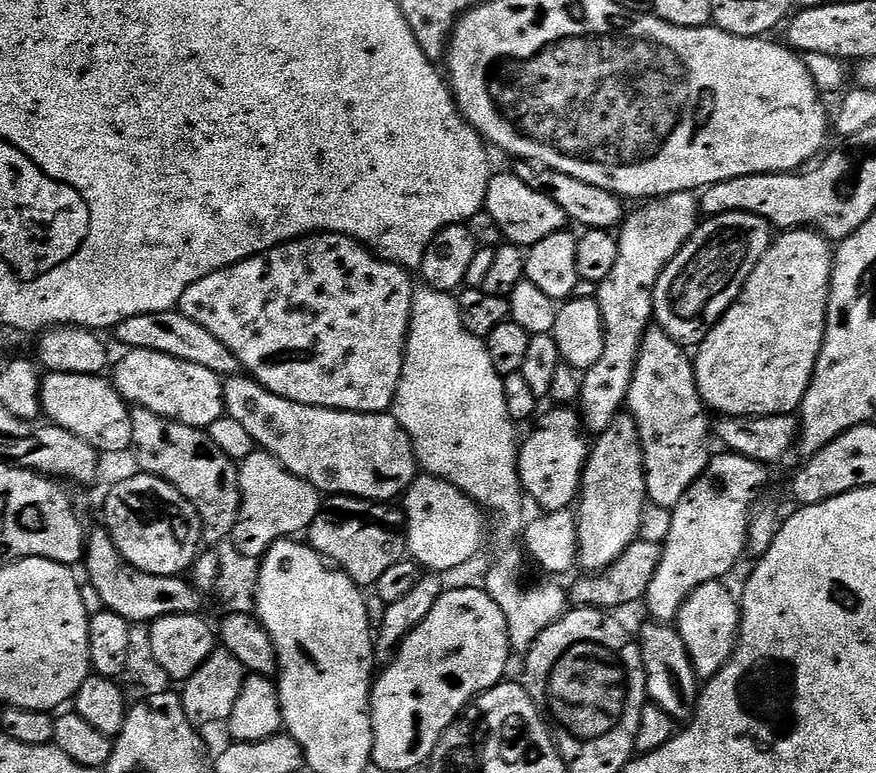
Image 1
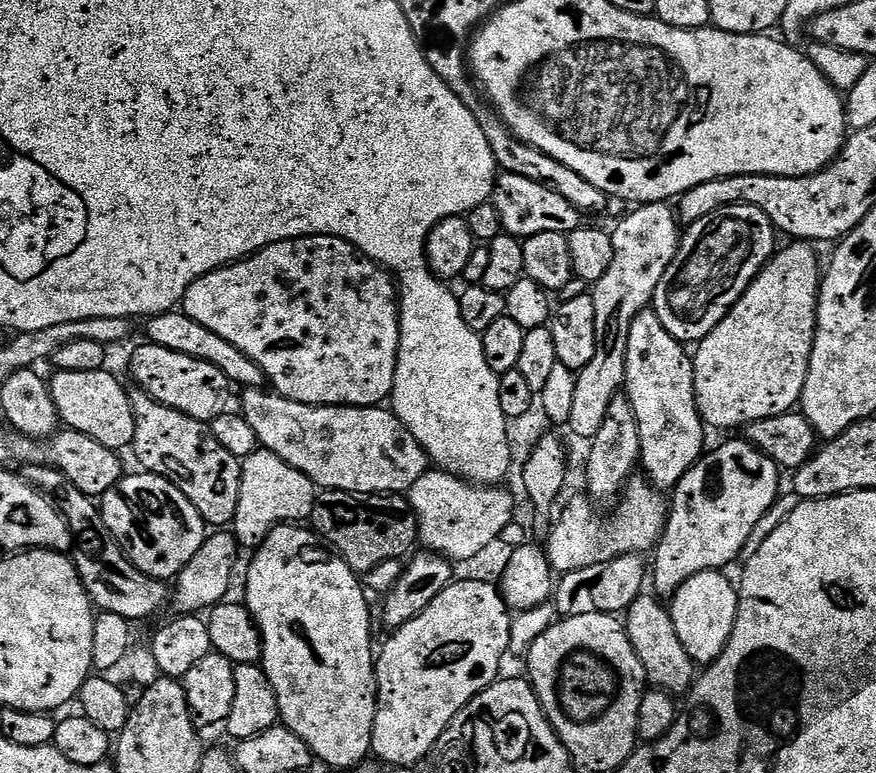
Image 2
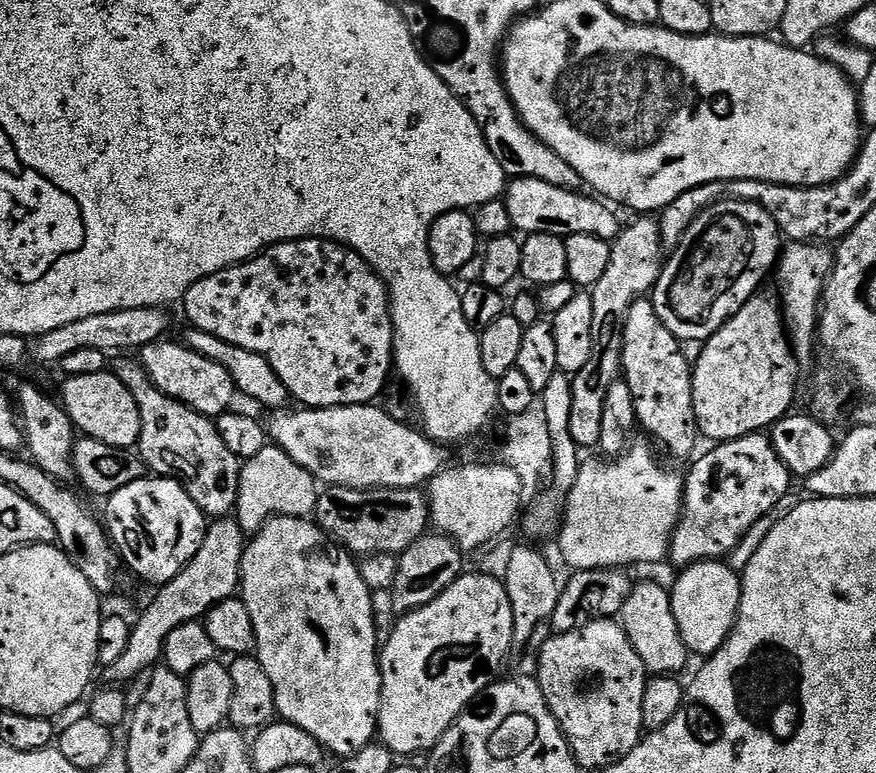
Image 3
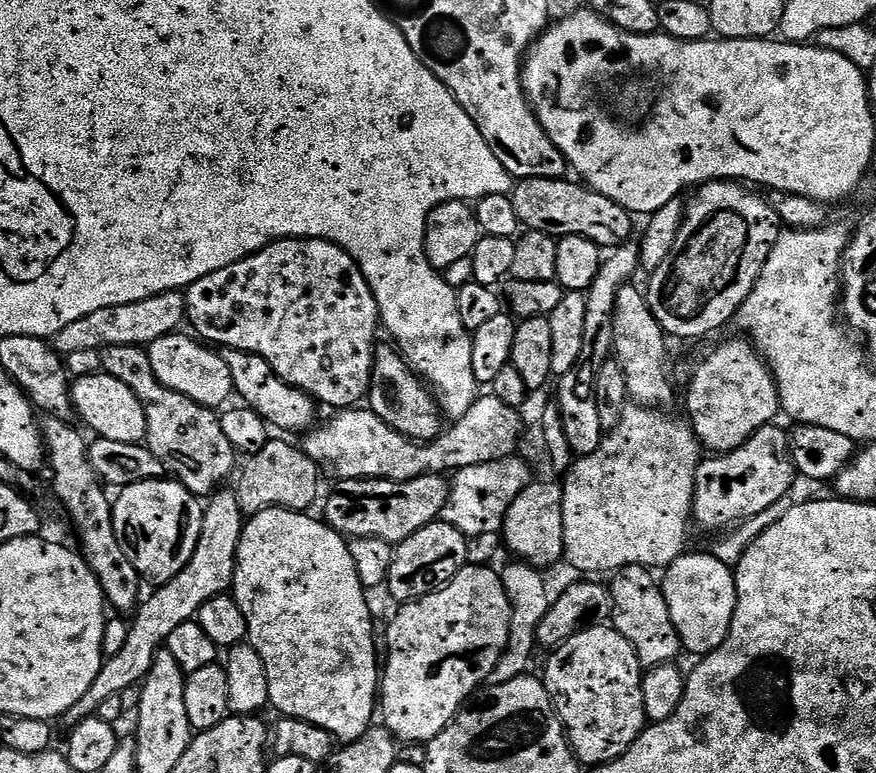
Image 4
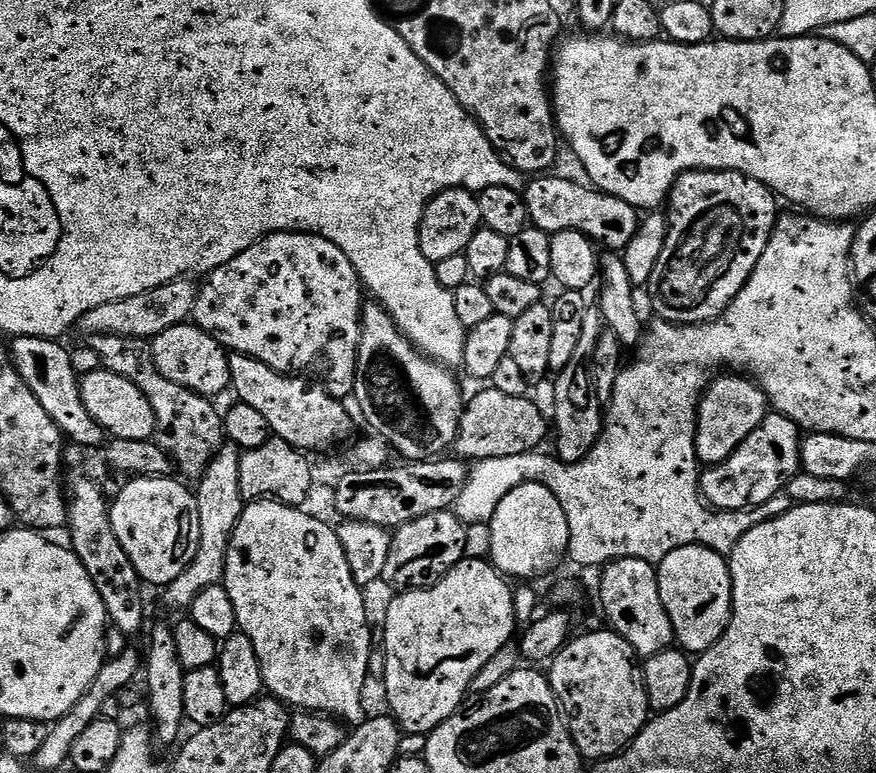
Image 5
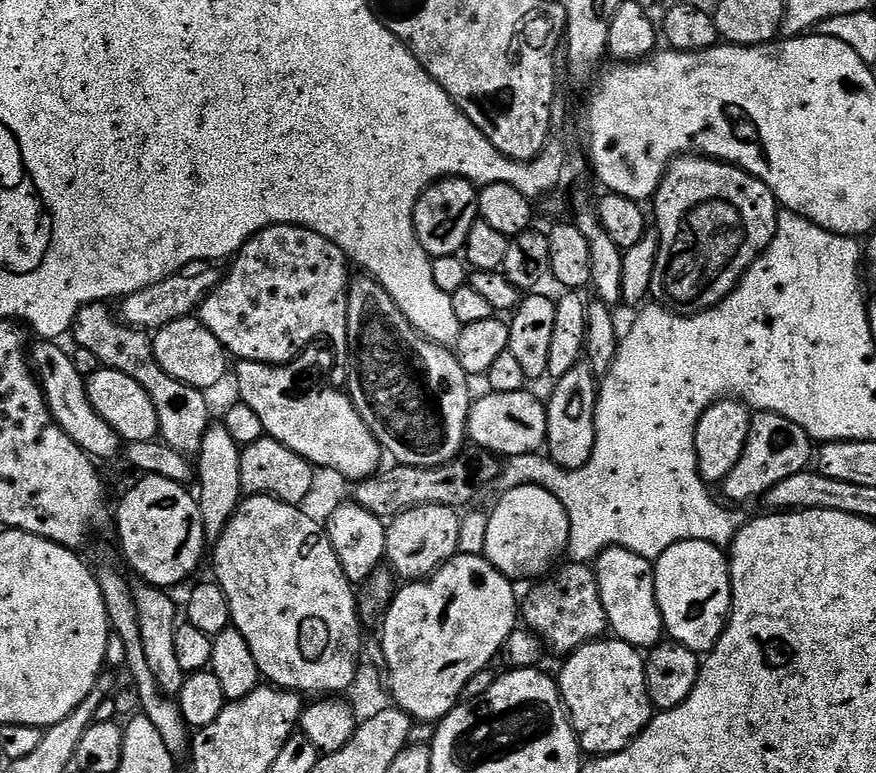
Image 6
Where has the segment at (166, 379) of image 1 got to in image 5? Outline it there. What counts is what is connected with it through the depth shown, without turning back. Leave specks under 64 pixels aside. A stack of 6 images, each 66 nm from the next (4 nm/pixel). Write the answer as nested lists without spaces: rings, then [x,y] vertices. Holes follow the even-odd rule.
[[[194,322],[170,326],[170,330],[158,334],[150,343],[158,370],[162,370],[170,382],[178,382],[178,386],[186,386],[186,390],[194,390],[209,398],[230,387],[229,353]]]

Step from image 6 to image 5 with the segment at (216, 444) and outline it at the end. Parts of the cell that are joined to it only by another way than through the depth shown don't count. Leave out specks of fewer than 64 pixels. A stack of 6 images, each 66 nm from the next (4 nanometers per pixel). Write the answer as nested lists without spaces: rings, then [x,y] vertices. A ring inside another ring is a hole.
[[[224,443],[216,453],[216,459],[199,479],[197,488],[194,488],[194,495],[198,502],[198,554],[170,582],[164,589],[164,604],[168,608],[191,609],[194,598],[202,594],[210,586],[221,583],[226,570],[226,550],[230,546],[230,538],[242,518],[246,502],[242,498],[242,486],[238,486],[238,474],[240,473],[241,449],[234,444]]]

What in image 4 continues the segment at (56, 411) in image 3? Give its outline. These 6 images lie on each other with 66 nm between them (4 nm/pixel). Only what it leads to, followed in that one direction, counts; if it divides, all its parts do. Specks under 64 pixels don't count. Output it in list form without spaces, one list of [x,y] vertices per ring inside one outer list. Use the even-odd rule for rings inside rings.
[[[45,415],[39,425],[40,435],[44,438],[46,468],[52,471],[52,488],[56,491],[57,498],[64,503],[64,508],[80,535],[79,547],[82,549],[84,561],[90,566],[94,578],[98,578],[105,601],[120,611],[117,613],[135,613],[142,600],[142,578],[138,570],[134,570],[130,558],[126,558],[122,546],[118,546],[118,534],[114,534],[112,517],[113,501],[110,496],[108,500],[107,494],[104,493],[105,485],[97,479],[88,462],[89,441],[84,440],[85,433],[79,427],[74,428],[73,423],[59,420],[57,416]]]

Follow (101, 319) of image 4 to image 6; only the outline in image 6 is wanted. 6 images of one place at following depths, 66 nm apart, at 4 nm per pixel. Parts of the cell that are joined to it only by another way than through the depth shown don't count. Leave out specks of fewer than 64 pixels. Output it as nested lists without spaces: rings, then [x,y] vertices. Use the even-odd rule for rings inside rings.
[[[212,262],[191,264],[184,268],[183,274],[177,274],[158,282],[154,286],[146,286],[134,294],[123,297],[119,301],[119,319],[132,328],[155,330],[162,326],[170,326],[170,322],[178,322],[182,318],[193,315],[203,304],[204,299],[215,290],[222,279],[217,265]]]

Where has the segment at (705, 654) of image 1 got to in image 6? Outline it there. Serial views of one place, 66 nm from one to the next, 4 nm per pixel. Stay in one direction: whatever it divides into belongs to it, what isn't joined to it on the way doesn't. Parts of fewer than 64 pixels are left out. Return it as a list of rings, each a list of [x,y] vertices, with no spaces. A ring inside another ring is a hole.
[[[691,540],[690,542],[678,542],[666,550],[654,562],[656,573],[654,574],[654,594],[658,598],[658,610],[662,614],[665,633],[675,643],[686,646],[697,654],[707,654],[712,647],[719,642],[724,633],[724,625],[728,622],[728,613],[732,611],[732,574],[730,560],[725,549],[717,544]]]

